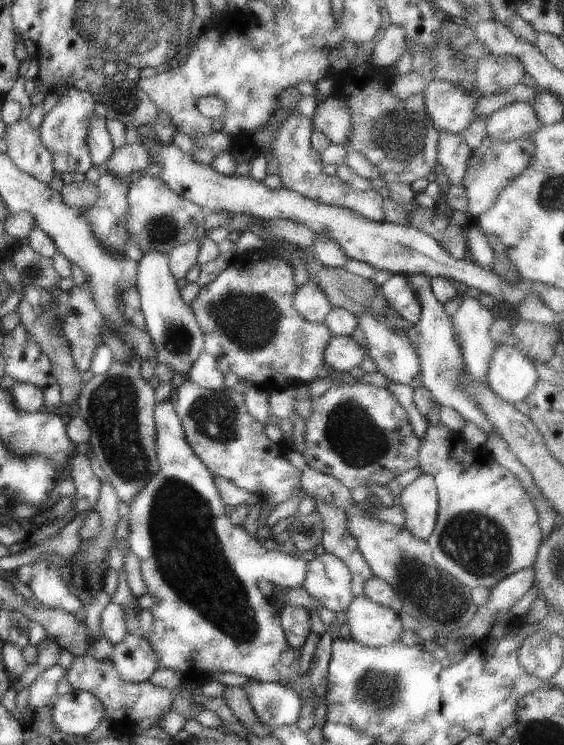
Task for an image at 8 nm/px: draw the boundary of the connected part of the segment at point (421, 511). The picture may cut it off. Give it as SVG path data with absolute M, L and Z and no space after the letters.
M420 474L402 490L397 501L404 513L403 527L414 537L426 541L434 530L439 507L434 478Z

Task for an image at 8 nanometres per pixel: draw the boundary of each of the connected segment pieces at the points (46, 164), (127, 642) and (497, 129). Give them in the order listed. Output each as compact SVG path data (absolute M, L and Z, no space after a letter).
M26 118L9 125L6 154L27 175L48 184L54 178L52 153L41 143L40 132L30 127Z
M127 634L113 646L111 661L119 675L128 682L144 682L159 669L156 651L142 635Z
M512 103L487 118L487 135L499 141L532 137L543 125L531 103Z

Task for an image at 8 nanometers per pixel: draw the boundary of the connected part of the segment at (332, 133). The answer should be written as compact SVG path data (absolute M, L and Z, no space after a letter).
M334 95L317 103L311 120L313 130L321 132L334 144L346 144L352 128L352 115L344 101Z

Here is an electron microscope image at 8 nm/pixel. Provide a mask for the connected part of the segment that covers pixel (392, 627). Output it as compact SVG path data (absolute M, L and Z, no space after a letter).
M362 595L348 605L346 621L351 638L367 647L385 647L401 642L401 614Z

